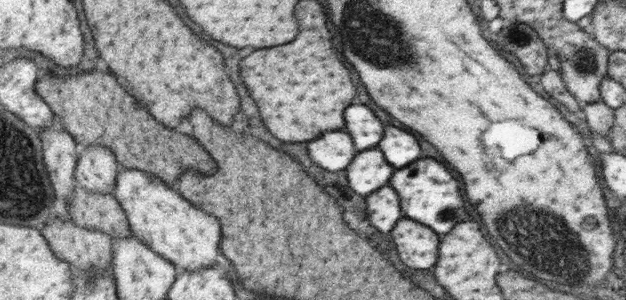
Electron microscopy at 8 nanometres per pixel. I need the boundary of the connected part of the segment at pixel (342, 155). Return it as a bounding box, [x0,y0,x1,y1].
[307,131,357,171]

